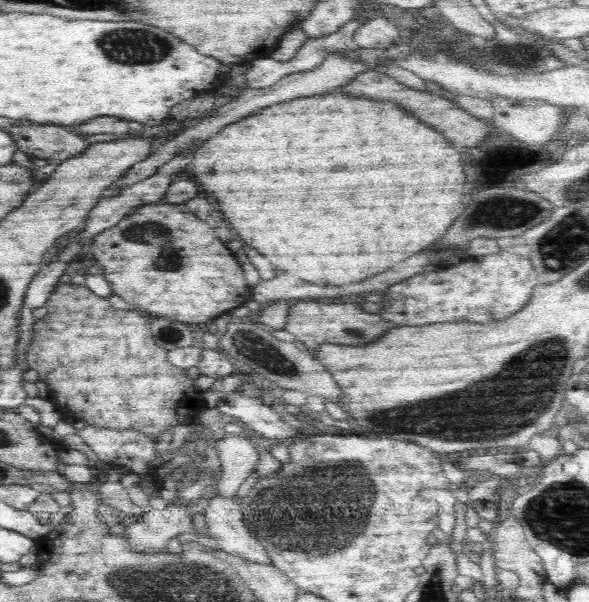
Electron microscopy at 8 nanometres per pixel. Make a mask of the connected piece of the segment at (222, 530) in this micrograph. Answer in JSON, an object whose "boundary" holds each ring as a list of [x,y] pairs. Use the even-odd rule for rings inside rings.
{"boundary":[[[213,491],[203,502],[208,534],[226,553],[234,554],[258,564],[270,564],[271,557],[264,547],[256,542],[243,521],[241,502],[236,498],[226,499]]]}

